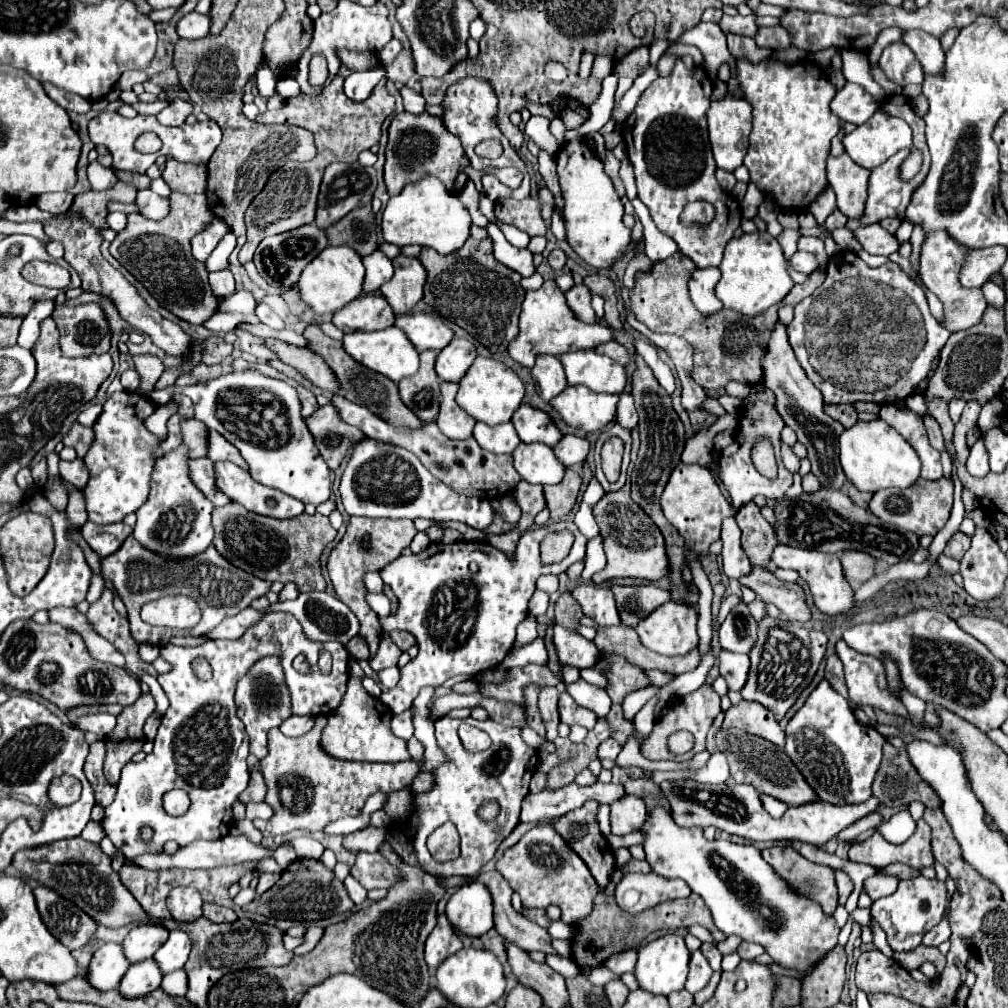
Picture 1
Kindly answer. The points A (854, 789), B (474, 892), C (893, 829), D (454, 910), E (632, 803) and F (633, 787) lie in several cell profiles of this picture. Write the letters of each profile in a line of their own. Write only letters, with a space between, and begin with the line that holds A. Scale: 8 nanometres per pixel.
A
B D
C
E
F

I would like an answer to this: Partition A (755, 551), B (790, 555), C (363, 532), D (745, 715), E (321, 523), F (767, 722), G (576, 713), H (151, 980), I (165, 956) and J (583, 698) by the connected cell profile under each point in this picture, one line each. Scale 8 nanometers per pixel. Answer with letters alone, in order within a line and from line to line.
A
B
C
D F
E
G
H
I
J

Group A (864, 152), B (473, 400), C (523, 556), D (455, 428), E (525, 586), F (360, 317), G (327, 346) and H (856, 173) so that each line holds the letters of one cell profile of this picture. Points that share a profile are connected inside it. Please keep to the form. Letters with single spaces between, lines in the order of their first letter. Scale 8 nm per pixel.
A
B
C E
D
F
G
H

